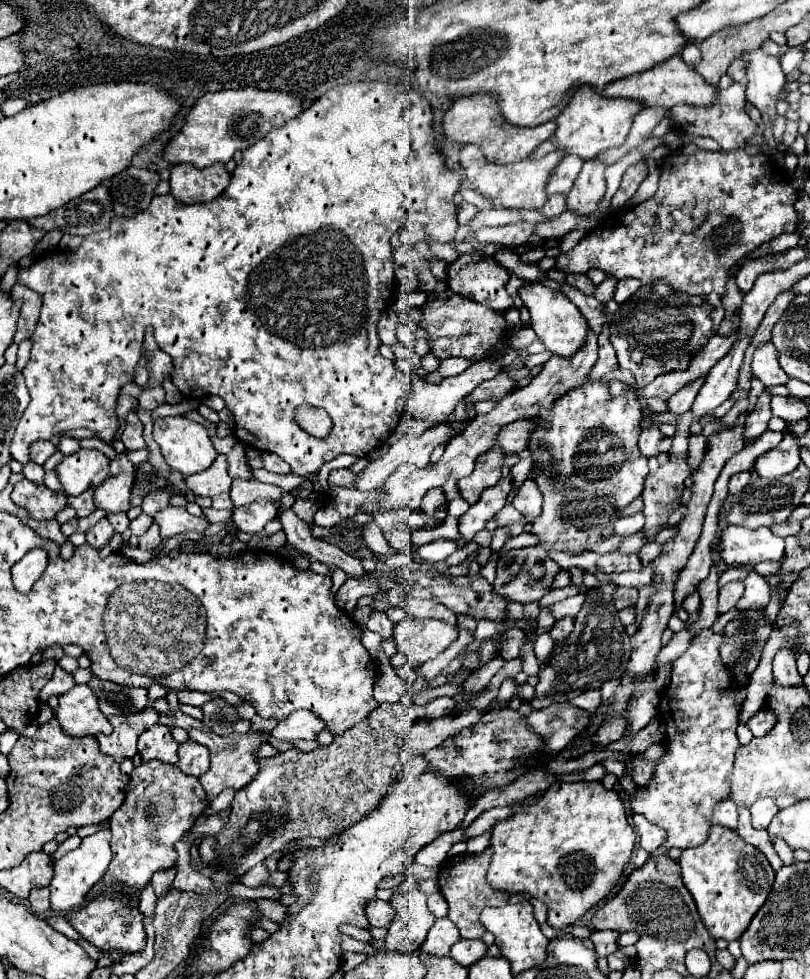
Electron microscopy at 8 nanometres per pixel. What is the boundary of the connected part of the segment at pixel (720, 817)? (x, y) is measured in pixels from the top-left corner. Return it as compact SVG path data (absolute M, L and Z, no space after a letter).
M727 798L727 800L721 800L719 804L715 804L711 824L719 824L719 826L735 830L737 828L737 806L735 806L735 802Z

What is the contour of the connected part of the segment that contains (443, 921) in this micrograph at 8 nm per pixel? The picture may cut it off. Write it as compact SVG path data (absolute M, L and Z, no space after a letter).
M439 918L431 926L421 950L427 954L435 954L435 956L449 956L451 944L455 944L459 938L461 936L459 936L459 930L455 928L455 924L449 918Z

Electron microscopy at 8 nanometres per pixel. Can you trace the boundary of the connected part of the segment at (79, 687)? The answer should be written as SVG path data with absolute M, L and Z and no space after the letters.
M75 684L69 692L59 696L57 720L69 736L111 734L111 724L99 712L95 692L91 692L87 684Z

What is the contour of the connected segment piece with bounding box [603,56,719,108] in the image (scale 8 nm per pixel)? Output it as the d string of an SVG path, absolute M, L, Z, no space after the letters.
M673 56L671 60L665 60L641 74L615 80L607 84L603 90L603 96L607 98L633 98L633 100L643 102L645 106L665 106L665 108L673 108L677 104L711 106L717 100L717 94L719 94L719 88L713 84L707 84L699 76L699 72L695 72L691 66L683 62L681 56Z

